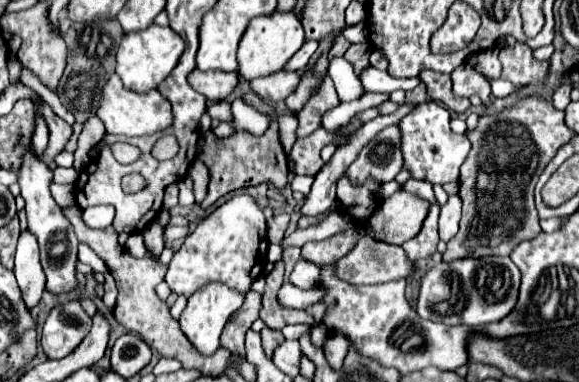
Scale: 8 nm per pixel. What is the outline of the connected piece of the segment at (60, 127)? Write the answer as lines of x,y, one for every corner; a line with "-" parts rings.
41,101
41,105
39,105
37,111
39,111
39,115
45,119
45,123
47,123
47,127
49,127
49,147
47,147
47,151
45,151
45,157
47,157
47,159
53,159
57,153
63,151
65,143
67,143
69,137
71,137
73,127
67,125
61,117
57,117
57,115
53,113
53,109
51,109
45,101

